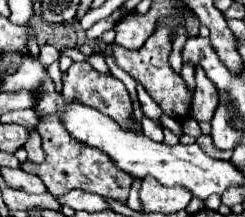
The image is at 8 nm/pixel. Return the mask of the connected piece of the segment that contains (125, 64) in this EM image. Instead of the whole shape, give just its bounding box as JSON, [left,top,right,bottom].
[110,24,194,120]

